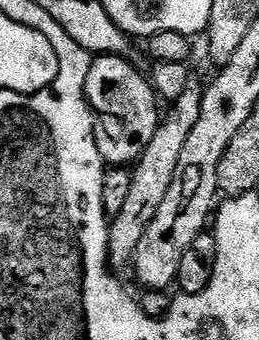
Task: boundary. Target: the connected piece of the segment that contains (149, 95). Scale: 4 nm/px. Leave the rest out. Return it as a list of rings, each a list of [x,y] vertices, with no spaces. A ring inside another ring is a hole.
[[[100,55],[91,62],[86,82],[86,99],[100,120],[98,151],[110,165],[133,164],[144,153],[160,122],[160,100],[150,80],[120,55]]]

